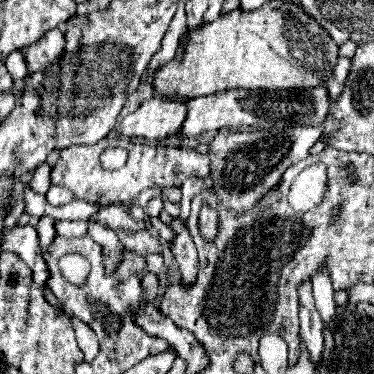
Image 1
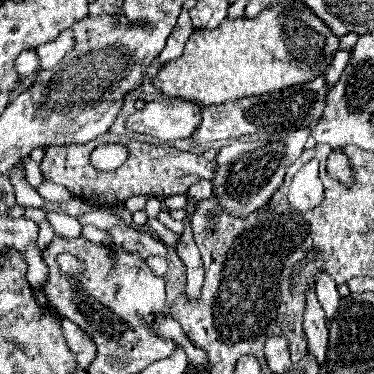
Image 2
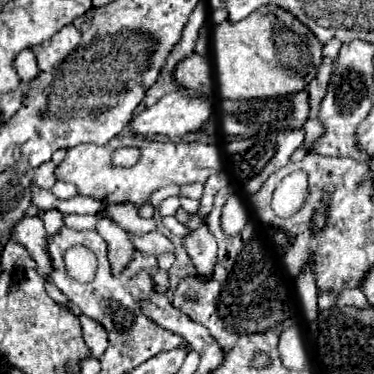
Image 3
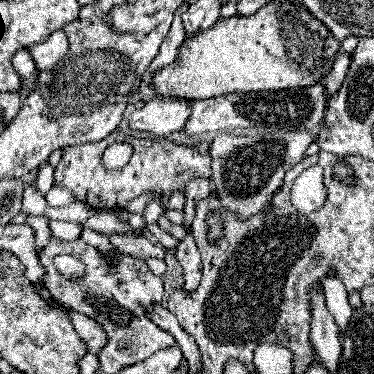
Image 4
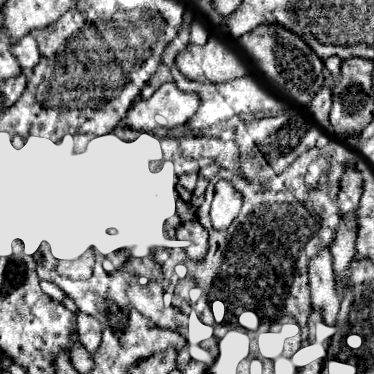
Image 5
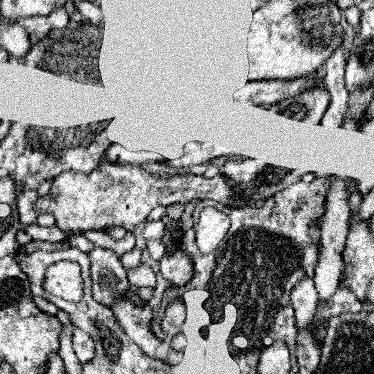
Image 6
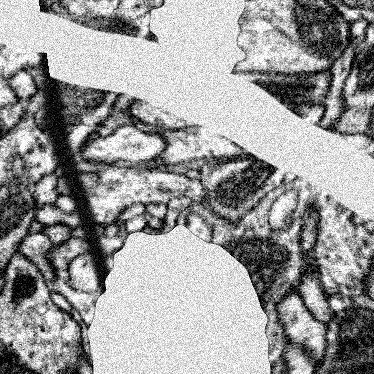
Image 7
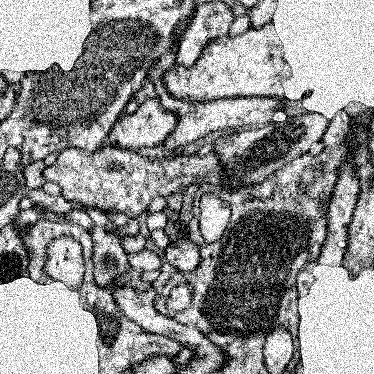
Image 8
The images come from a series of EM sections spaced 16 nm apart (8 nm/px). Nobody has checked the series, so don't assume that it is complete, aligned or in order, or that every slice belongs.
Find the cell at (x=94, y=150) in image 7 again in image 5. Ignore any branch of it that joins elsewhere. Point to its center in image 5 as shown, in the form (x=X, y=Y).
(x=169, y=108)

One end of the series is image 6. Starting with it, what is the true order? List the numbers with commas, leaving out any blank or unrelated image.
6, 8, 5, 7, 3, 1, 4, 2

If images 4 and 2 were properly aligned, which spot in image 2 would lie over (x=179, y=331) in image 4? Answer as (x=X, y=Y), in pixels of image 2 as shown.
(x=184, y=339)

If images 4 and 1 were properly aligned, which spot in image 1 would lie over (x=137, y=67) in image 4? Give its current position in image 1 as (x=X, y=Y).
(x=135, y=64)

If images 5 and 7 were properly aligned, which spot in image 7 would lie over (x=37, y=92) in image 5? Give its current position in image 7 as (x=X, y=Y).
(x=35, y=118)

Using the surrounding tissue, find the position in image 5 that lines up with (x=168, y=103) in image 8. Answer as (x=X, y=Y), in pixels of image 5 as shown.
(x=185, y=87)

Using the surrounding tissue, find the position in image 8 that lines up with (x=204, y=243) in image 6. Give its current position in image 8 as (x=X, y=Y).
(x=208, y=233)

